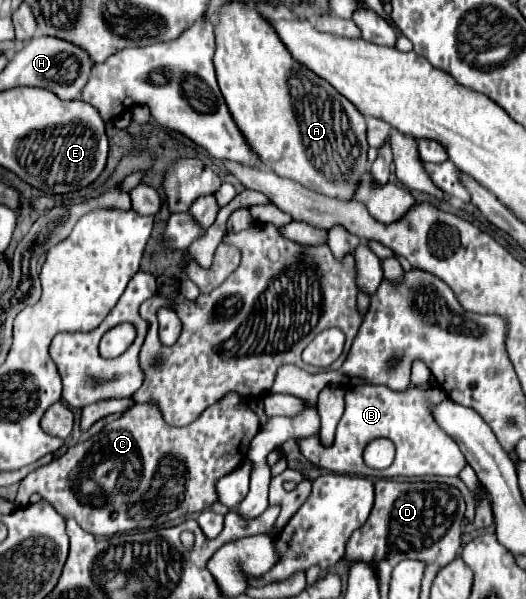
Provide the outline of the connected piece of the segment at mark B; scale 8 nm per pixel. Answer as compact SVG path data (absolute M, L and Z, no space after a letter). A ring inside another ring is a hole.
M374 384L354 386L346 392L346 410L342 420L338 422L334 444L330 448L324 448L318 436L312 436L300 440L300 450L312 464L338 474L378 476L400 482L445 482L446 476L460 474L460 470L466 466L466 458L462 456L458 444L450 440L450 436L446 436L446 432L442 432L438 424L434 424L434 418L430 418L430 404L434 404L434 400L444 400L444 398L446 392L440 386L428 390L408 388L404 392L396 392L386 386L374 386ZM380 436L390 438L396 446L396 458L388 470L372 470L362 460L366 444Z

